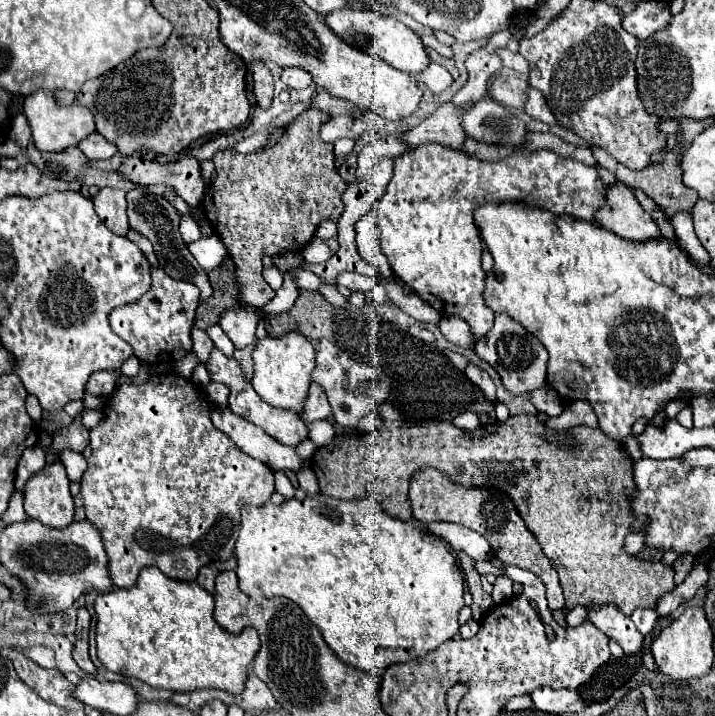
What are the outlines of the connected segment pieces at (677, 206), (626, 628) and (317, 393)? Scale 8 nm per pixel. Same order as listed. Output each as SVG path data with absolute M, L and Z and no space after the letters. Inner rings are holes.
M680 143L666 155L664 163L660 163L660 165L652 165L650 169L642 169L642 171L632 171L632 169L620 165L620 163L618 163L614 157L610 157L604 149L592 147L592 153L594 153L594 157L598 159L600 167L606 167L608 171L612 171L612 173L618 177L618 181L622 181L622 183L628 185L630 189L636 189L636 187L642 189L648 197L652 197L658 205L662 205L662 207L666 209L666 213L672 217L672 215L678 213L678 211L690 211L692 205L694 205L696 199L698 199L698 193L692 191L692 189L688 189L688 187L684 187L684 183L680 181L680 177L682 177L682 169L680 169L680 163L676 161L676 149L678 149L678 147L680 147Z
M602 605L598 609L592 609L590 611L590 621L600 631L604 631L610 639L620 643L620 647L624 649L626 655L642 653L644 667L650 669L650 671L658 671L658 665L656 665L652 653L648 649L644 649L644 637L638 633L638 629L630 621L630 617L622 615L616 609L616 605Z
M312 383L308 399L306 399L302 421L312 423L316 419L326 419L328 415L332 415L332 409L330 409L330 403L326 399L326 393L324 393L324 389L320 389L320 385Z

